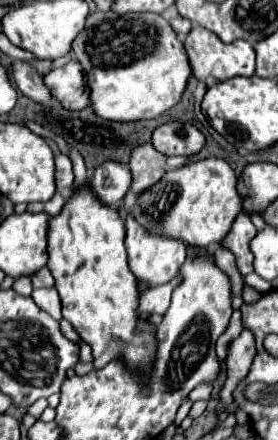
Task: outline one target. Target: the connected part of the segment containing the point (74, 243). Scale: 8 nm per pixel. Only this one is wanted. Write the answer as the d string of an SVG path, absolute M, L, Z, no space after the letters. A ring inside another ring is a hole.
M89 189L75 191L71 199L65 203L63 211L49 221L49 263L55 277L55 289L59 291L63 303L63 317L75 327L79 337L91 345L93 349L93 365L95 369L103 368L111 361L121 359L125 369L137 373L143 385L151 381L151 373L155 369L157 357L157 337L155 325L147 319L141 319L139 313L139 287L137 279L131 275L127 267L127 251L125 251L125 223L117 209L103 205Z

